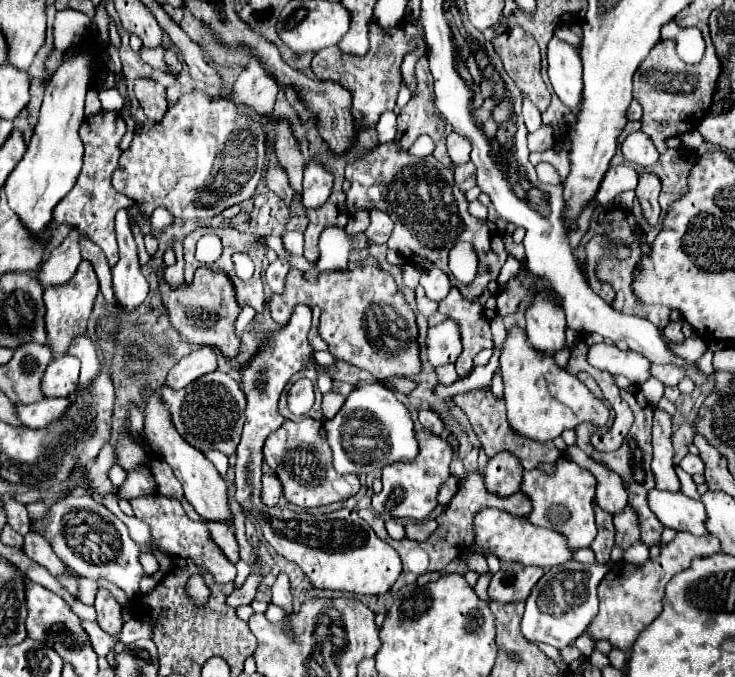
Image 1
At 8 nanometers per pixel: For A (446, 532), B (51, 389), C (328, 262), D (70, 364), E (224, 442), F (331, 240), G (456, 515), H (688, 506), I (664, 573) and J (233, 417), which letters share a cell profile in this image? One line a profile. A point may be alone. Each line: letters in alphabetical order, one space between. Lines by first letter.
A G
B D
C F
E J
H
I

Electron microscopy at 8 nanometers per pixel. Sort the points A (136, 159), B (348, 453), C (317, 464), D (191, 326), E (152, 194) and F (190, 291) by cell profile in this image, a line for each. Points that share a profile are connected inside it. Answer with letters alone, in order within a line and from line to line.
A E
B
C
D F

